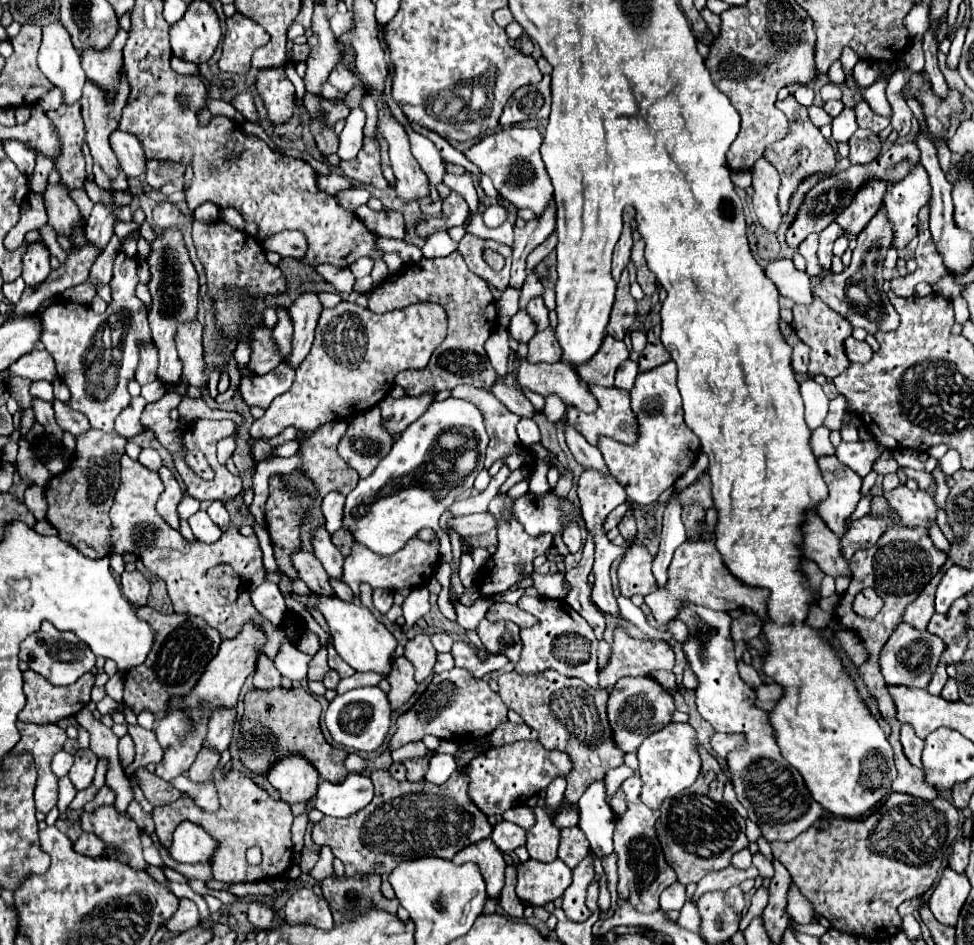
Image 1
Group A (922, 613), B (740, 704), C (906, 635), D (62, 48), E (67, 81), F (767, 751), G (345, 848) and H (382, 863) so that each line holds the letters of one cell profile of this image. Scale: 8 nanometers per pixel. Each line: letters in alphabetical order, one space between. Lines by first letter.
A
B F
C
D E
G H

